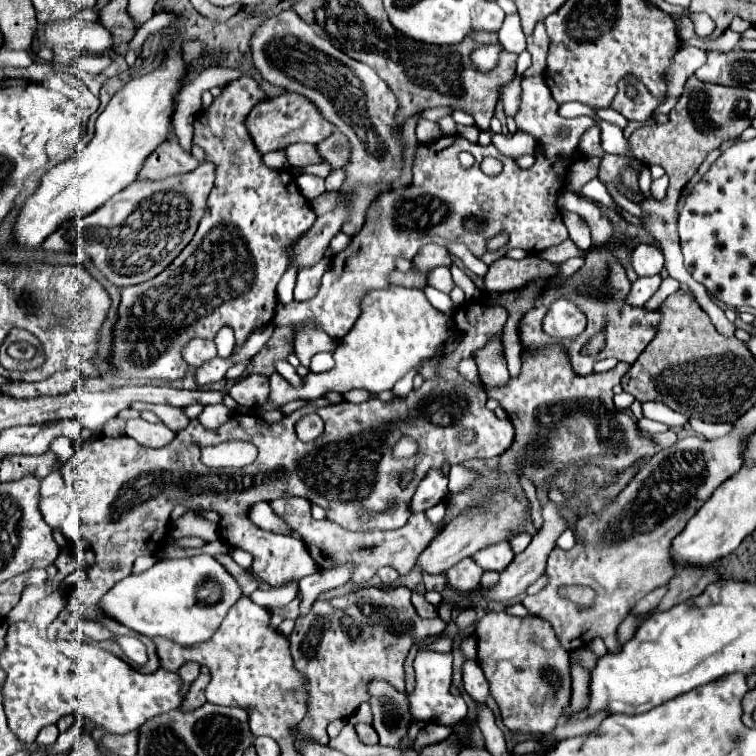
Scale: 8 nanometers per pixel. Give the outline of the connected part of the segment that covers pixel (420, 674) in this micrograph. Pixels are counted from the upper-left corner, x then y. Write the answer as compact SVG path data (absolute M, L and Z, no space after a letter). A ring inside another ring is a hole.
M421 649L415 659L415 675L417 675L417 685L415 691L409 695L411 703L411 713L415 721L425 721L433 719L437 723L453 727L459 721L467 719L467 705L461 695L451 695L451 663L453 657L451 653L439 653L439 651L429 651Z

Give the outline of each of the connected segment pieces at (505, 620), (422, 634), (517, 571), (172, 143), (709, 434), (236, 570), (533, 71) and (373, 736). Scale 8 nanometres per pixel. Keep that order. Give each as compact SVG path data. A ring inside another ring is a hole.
M487 613L475 623L475 633L481 639L477 641L477 663L491 685L503 725L513 733L551 733L571 703L569 653L561 647L553 627L541 617Z
M363 587L327 601L317 599L305 617L295 619L295 629L289 635L293 665L307 677L309 699L307 714L297 729L327 745L327 725L355 713L367 699L363 687L369 679L383 679L405 691L403 661L411 645L441 635L445 625L441 617L421 621L411 605L411 591L407 587Z
M551 501L543 507L543 519L545 519L543 529L541 529L539 533L535 533L535 537L533 537L533 541L529 543L529 547L527 547L523 553L515 555L515 559L501 571L501 579L497 581L497 585L485 589L485 593L481 595L485 601L501 603L501 601L509 601L509 599L513 599L513 597L519 597L519 595L525 593L525 589L527 589L533 581L537 581L537 579L545 573L547 557L549 557L549 553L553 551L557 537L567 529L567 521L559 515L559 509L557 509L555 503L551 503Z
M169 139L147 157L139 179L165 179L169 175L189 173L195 167L199 167L199 161L191 153L181 149L175 139Z
M691 419L689 425L707 439L719 439L725 433L729 433L729 429L731 429L731 423L707 423L701 419Z
M223 553L223 555L217 555L217 561L221 561L221 565L225 565L225 569L237 579L237 583L241 585L241 589L243 589L243 595L251 595L255 589L257 589L257 579L247 571L247 569L243 569L243 567L239 567L227 553Z
M537 25L537 29L527 35L527 51L531 53L531 67L525 71L527 77L533 77L533 75L541 75L543 69L545 69L545 57L547 57L547 47L549 47L549 37L545 33L545 25Z
M359 723L355 729L357 729L357 733L359 733L359 737L361 737L363 743L367 743L367 745L375 745L375 743L379 743L377 731L375 731L371 725L363 725L363 723Z

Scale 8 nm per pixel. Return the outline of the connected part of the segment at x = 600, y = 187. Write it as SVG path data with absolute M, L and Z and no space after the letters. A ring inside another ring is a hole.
M591 179L591 181L579 191L579 195L587 197L587 199L591 199L591 201L597 201L597 203L601 203L601 205L613 209L613 211L615 211L615 207L617 207L615 201L611 199L611 195L607 193L605 185L603 185L599 179Z

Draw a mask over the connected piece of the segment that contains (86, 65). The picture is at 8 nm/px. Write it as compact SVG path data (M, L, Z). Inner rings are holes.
M80 55L76 59L73 59L70 63L80 70L92 75L97 75L99 72L103 71L105 67L109 67L111 57L107 57L107 55L105 55L103 58L98 58L89 55Z

